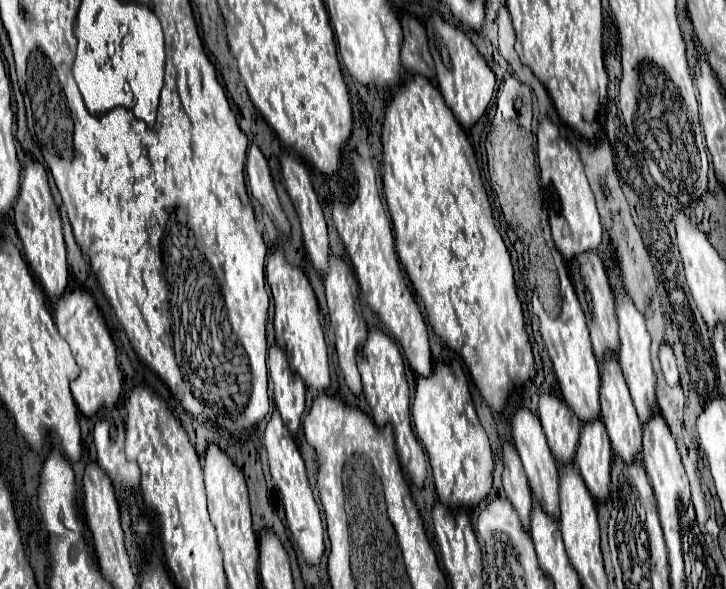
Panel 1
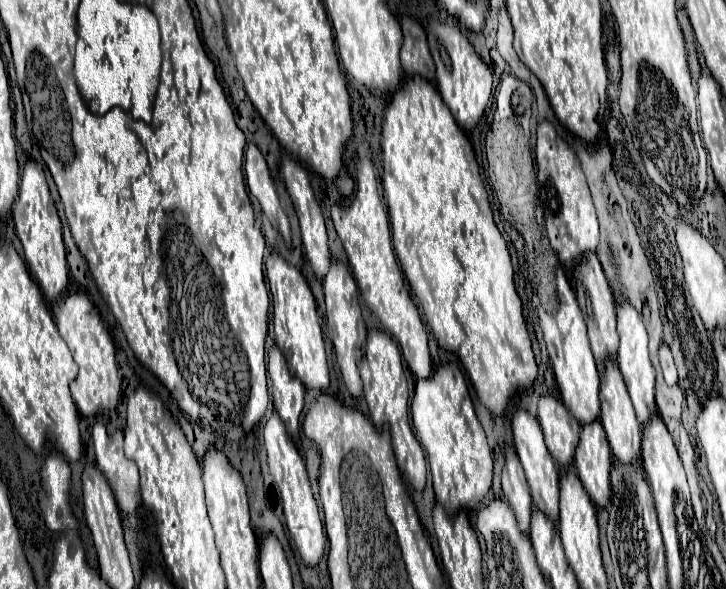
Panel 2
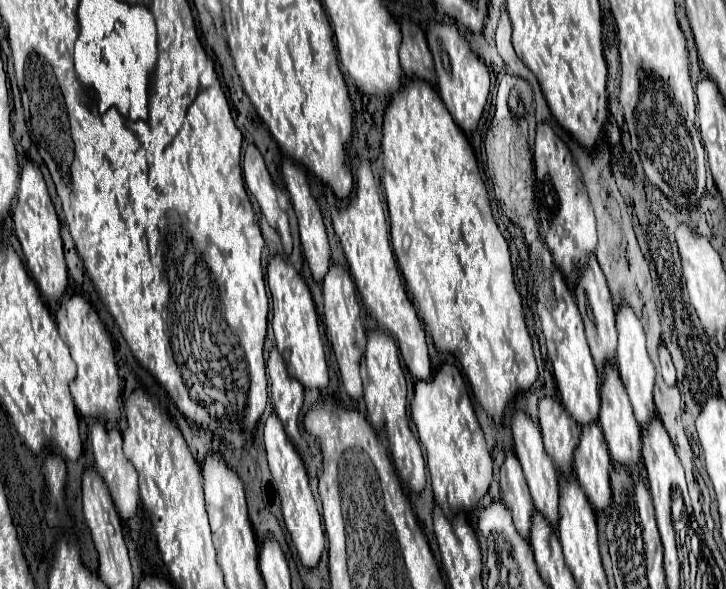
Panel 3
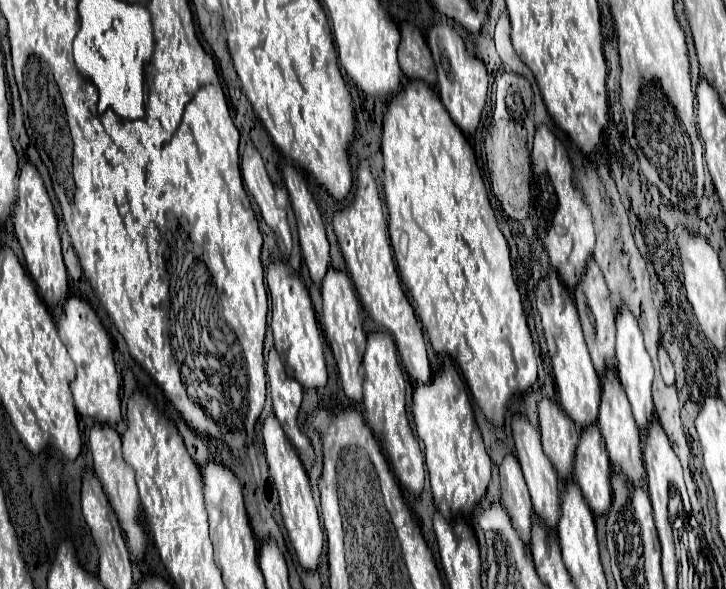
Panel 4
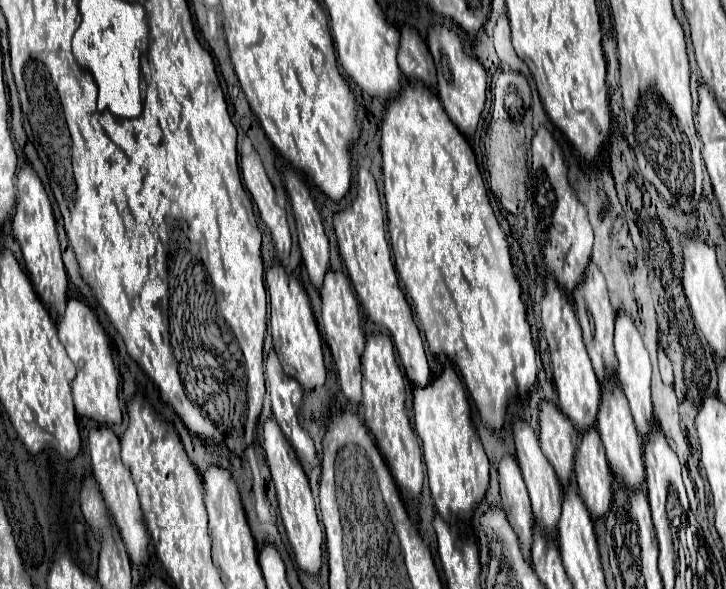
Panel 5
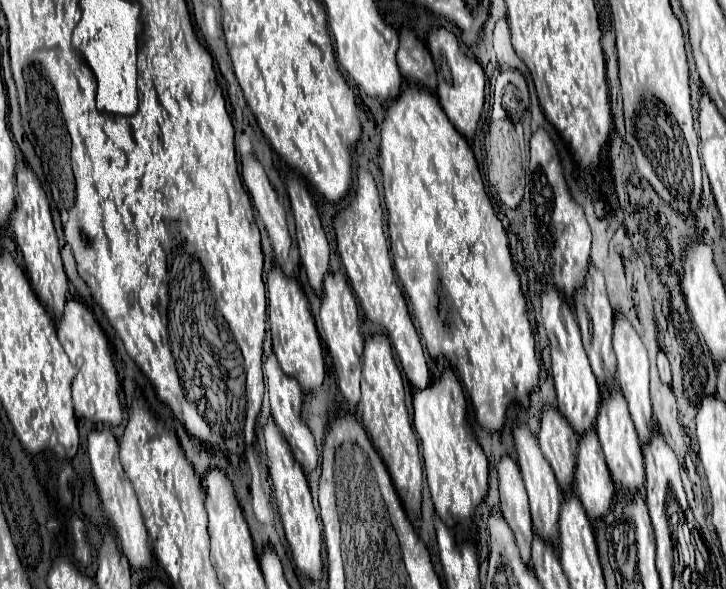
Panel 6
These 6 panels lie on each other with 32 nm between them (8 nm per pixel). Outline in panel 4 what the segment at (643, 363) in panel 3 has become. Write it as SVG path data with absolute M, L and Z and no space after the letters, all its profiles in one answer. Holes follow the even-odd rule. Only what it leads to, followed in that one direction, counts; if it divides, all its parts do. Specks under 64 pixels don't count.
M626 308L618 310L618 316L616 316L616 358L618 358L616 372L618 372L620 384L622 384L628 400L630 400L636 424L638 424L638 428L642 432L646 432L648 424L654 418L654 404L652 404L652 392L650 392L654 368L652 368L650 356L648 356L648 352L644 348L644 338L642 338L642 332L638 328L638 320Z

